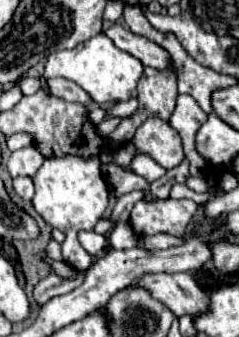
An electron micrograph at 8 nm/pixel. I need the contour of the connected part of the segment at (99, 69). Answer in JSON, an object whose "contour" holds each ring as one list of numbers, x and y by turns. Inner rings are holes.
{"contour":[[97,34,91,40,79,44,73,50,59,50,53,52,45,64,45,78,67,78,79,84,93,102,99,106,111,106,115,102,129,100,137,96,137,82,143,74,143,64,129,56,125,50,119,50,105,34]]}

